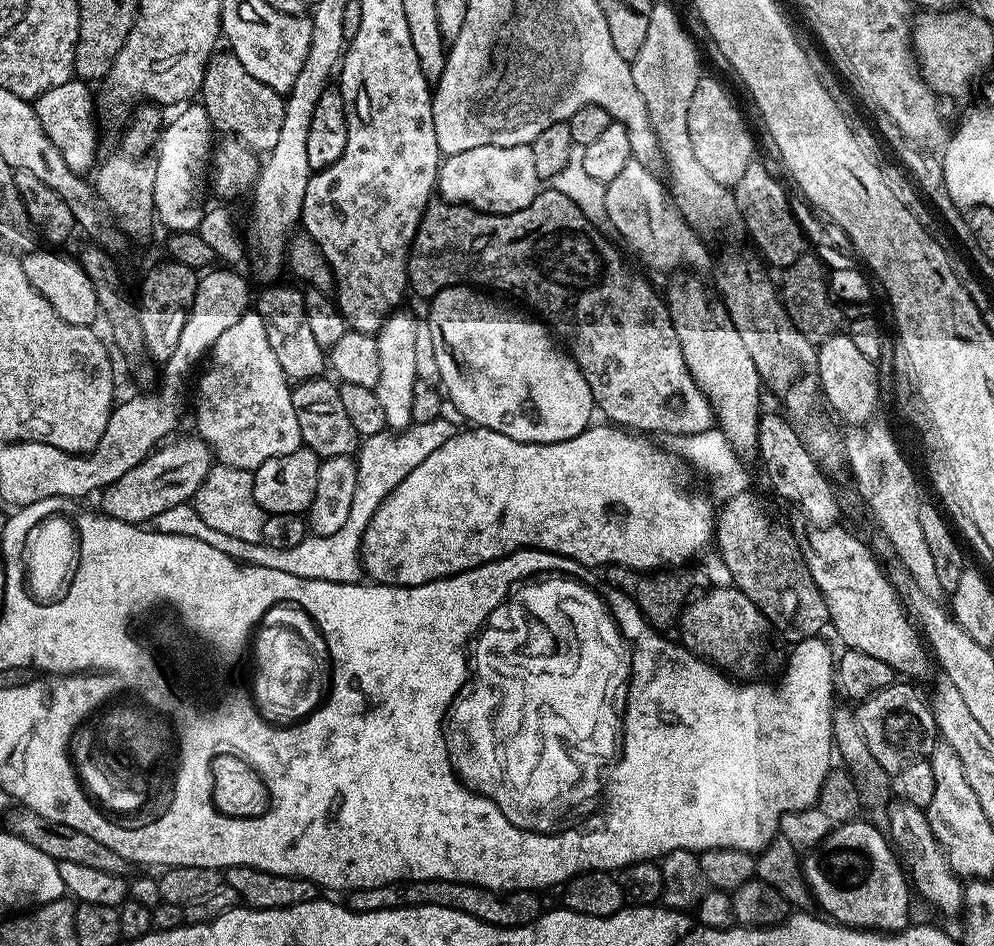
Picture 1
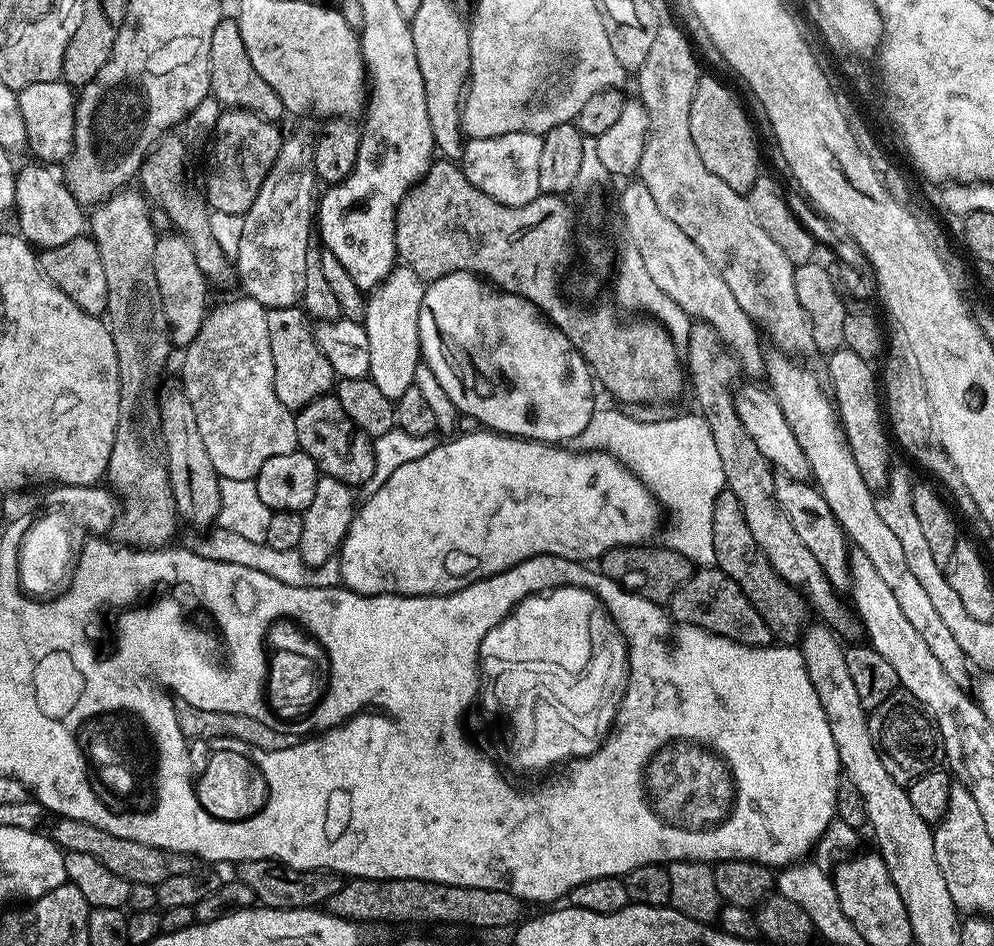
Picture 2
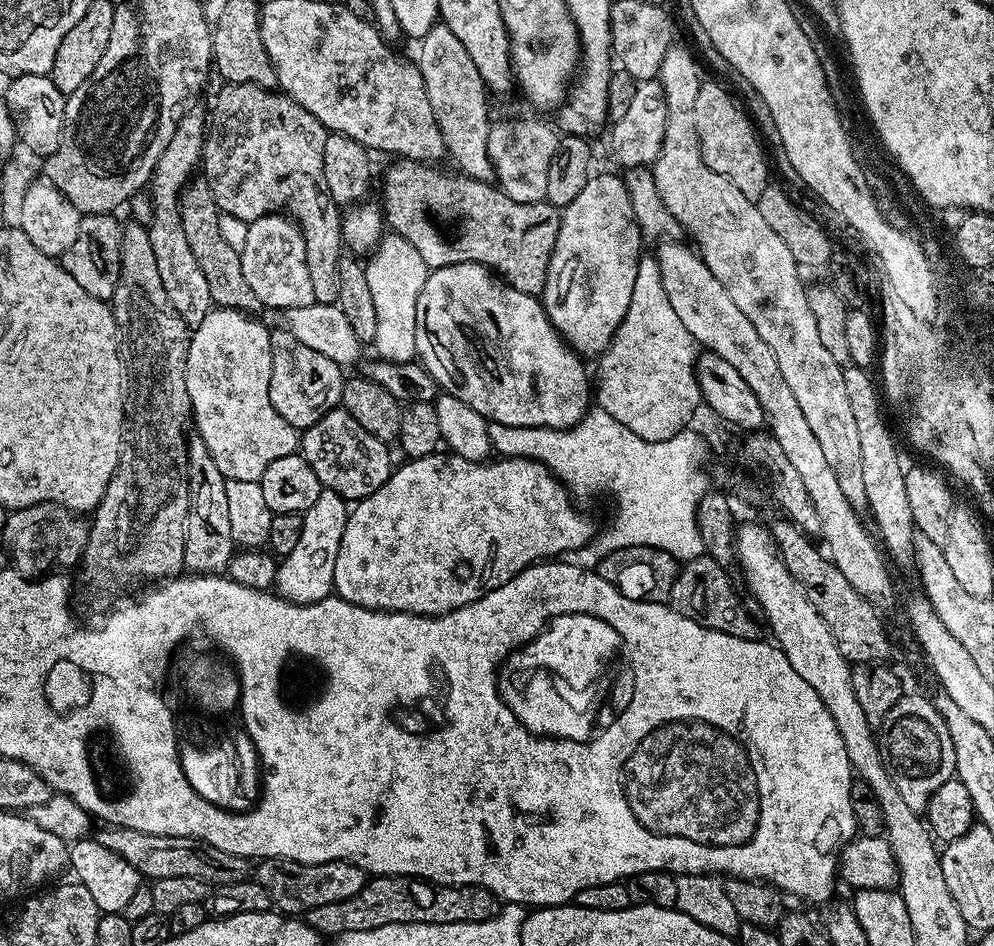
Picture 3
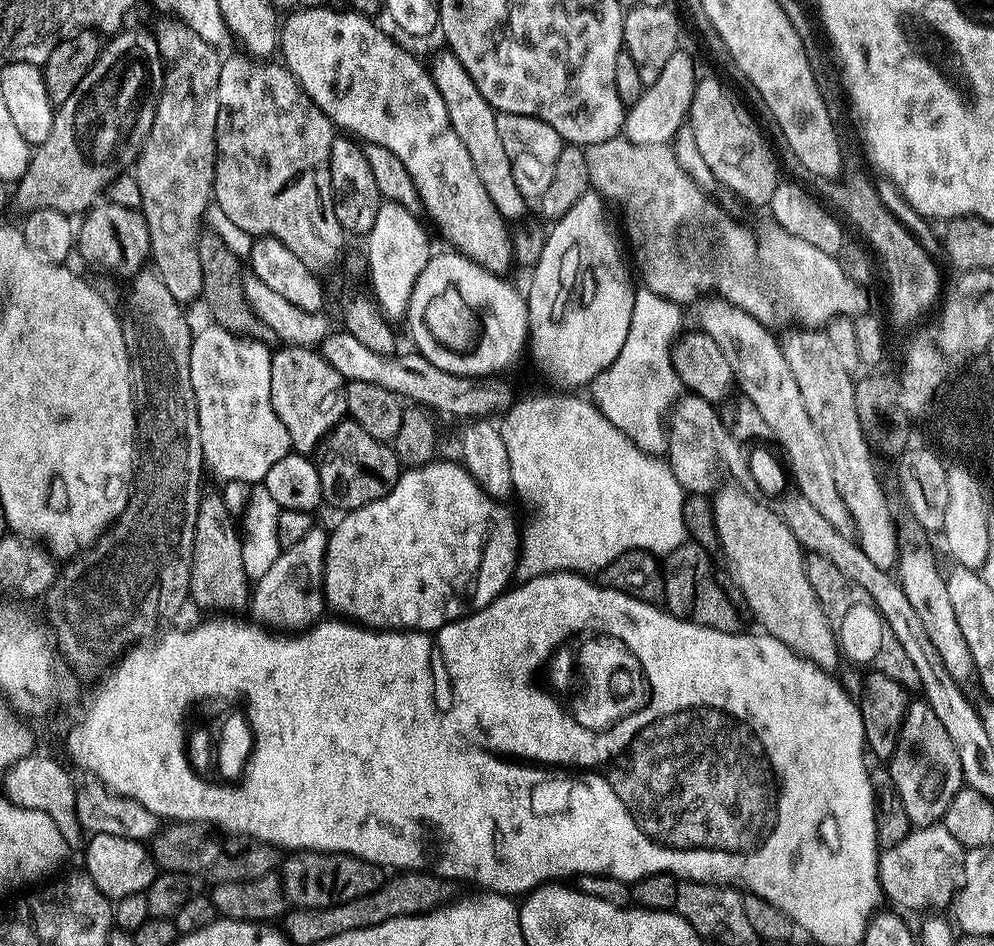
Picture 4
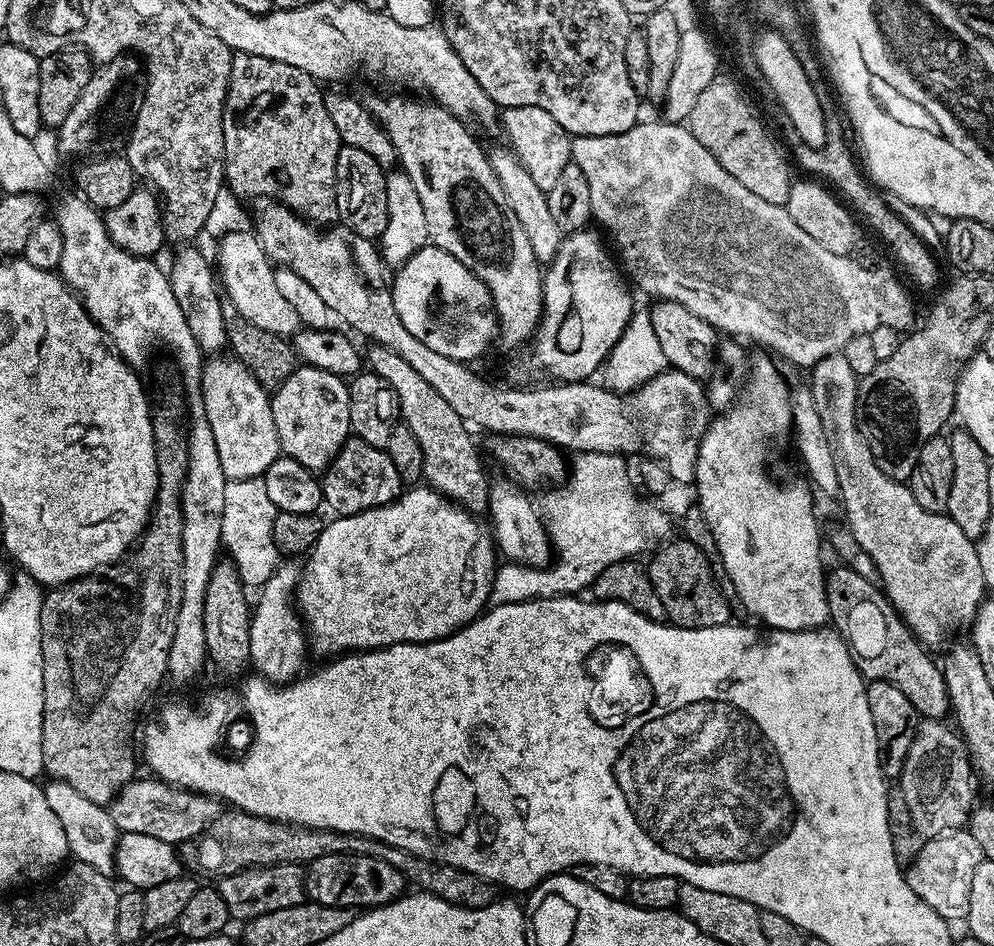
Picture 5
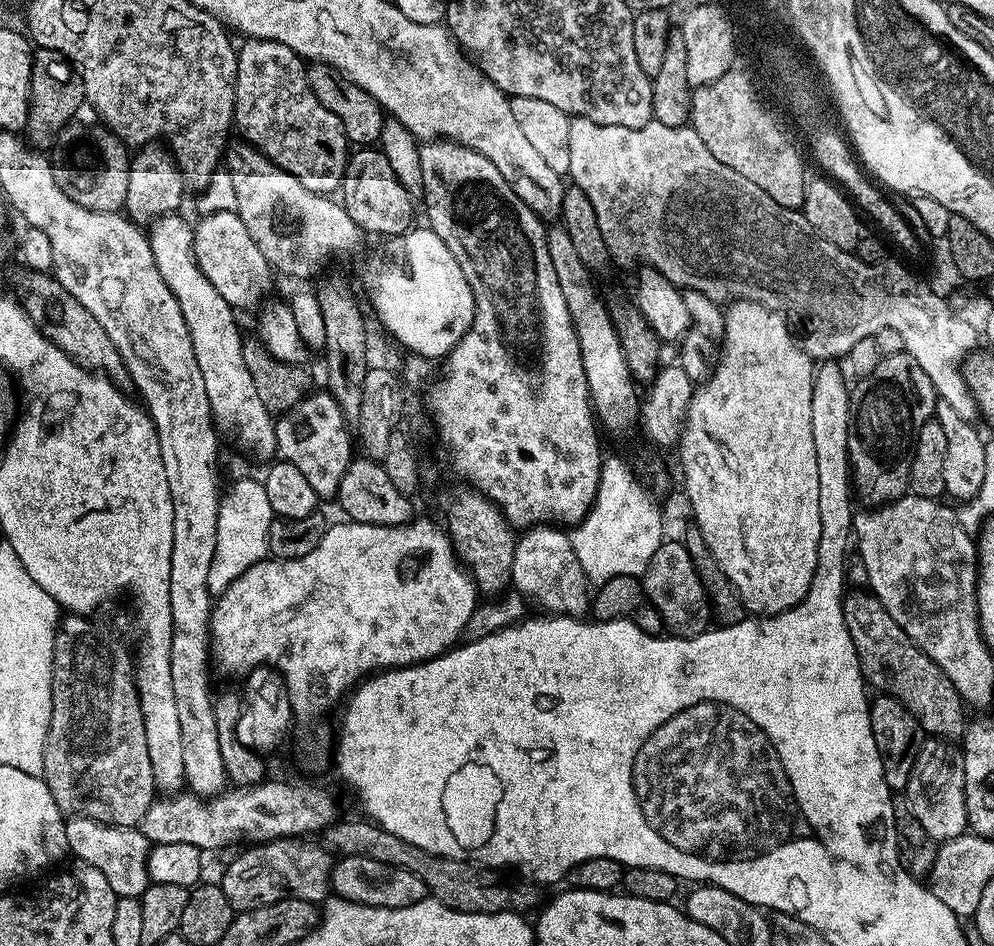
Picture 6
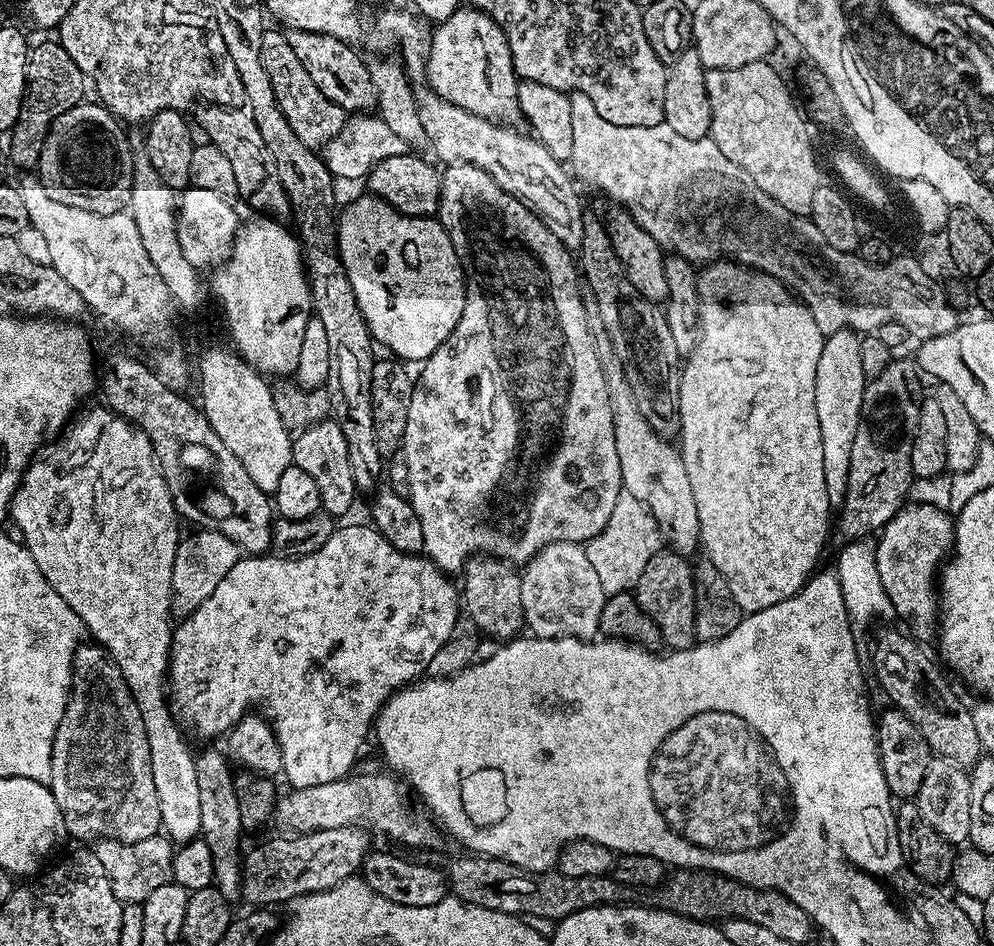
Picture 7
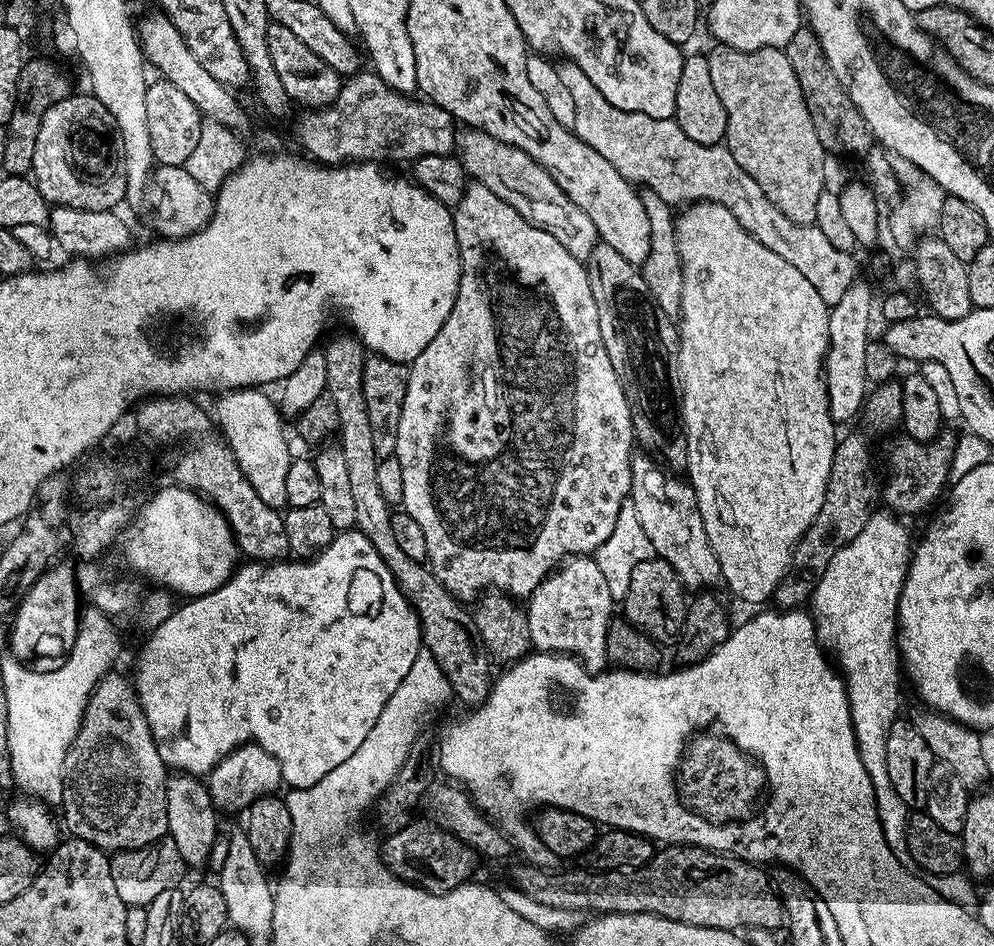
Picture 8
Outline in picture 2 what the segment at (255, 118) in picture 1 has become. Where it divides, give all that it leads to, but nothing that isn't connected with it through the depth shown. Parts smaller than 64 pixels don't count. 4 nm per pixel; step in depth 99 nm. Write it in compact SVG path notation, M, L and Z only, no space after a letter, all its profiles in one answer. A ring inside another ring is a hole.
M221 18L218 26L214 26L214 38L210 41L210 86L211 95L225 109L245 108L273 122L285 115L278 94L274 94L274 90L270 90L268 83L258 75L258 70L254 70L242 42L242 30L238 30L235 19Z

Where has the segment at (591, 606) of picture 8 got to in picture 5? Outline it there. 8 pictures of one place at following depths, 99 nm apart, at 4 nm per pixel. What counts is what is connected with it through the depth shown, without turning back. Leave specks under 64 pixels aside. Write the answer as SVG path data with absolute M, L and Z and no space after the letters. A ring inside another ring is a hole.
M508 478L503 479L493 479L488 489L488 512L492 516L490 527L499 555L513 564L530 564L535 568L543 568L554 556L548 529L537 505L528 501L528 496L524 493L527 491L519 483Z

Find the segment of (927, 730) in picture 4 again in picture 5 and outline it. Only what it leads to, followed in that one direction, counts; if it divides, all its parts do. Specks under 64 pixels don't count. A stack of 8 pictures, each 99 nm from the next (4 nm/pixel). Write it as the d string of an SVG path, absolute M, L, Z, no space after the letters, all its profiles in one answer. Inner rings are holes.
M927 718L921 719L916 726L916 733L914 734L914 742L910 742L910 754L906 754L906 762L902 766L898 777L898 786L902 790L902 794L906 794L906 806L910 806L910 818L914 818L914 826L923 836L937 836L943 832L951 832L953 828L962 828L967 825L968 817L972 815L974 801L972 799L976 796L976 788L972 785L972 772L974 776L974 765L972 757L968 755L968 747L964 744L964 737L960 735L955 727L947 728L947 723L944 720L929 720Z

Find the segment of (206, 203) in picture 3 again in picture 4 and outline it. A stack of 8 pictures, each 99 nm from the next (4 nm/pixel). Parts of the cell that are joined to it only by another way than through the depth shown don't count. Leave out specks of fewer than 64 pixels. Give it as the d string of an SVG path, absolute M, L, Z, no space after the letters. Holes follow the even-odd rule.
M206 230L201 233L198 244L199 262L202 264L203 290L201 299L208 304L211 321L220 328L229 330L239 336L248 336L252 340L270 344L276 340L274 330L253 312L245 297L244 270L241 270L241 259L233 254L216 232Z

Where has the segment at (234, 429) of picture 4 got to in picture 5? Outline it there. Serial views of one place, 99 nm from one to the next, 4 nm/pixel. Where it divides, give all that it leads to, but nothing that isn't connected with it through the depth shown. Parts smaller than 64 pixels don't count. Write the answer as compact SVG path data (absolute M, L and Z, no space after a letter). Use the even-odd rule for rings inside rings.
M216 354L203 361L200 369L200 396L204 399L204 413L214 434L214 446L218 446L218 462L229 480L263 477L264 471L281 456L278 430L274 430L274 414L269 389L256 380L254 374L232 354Z

